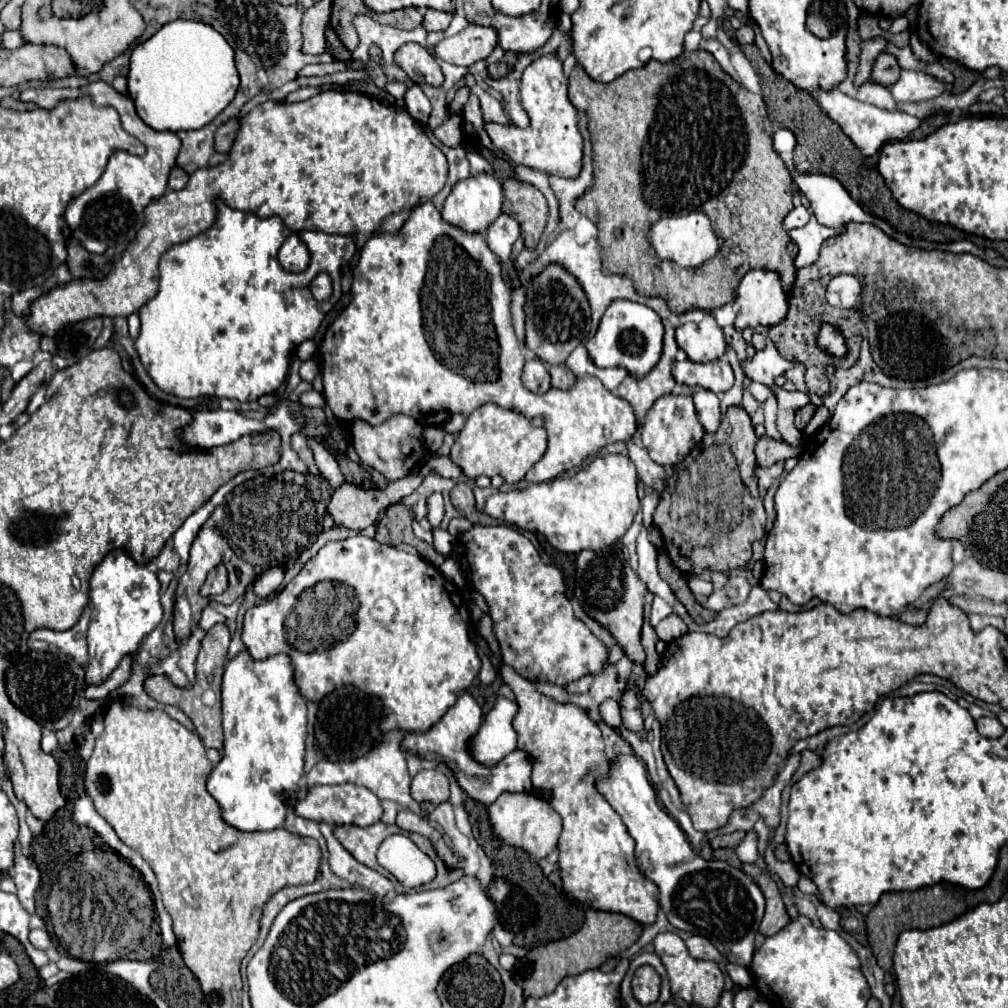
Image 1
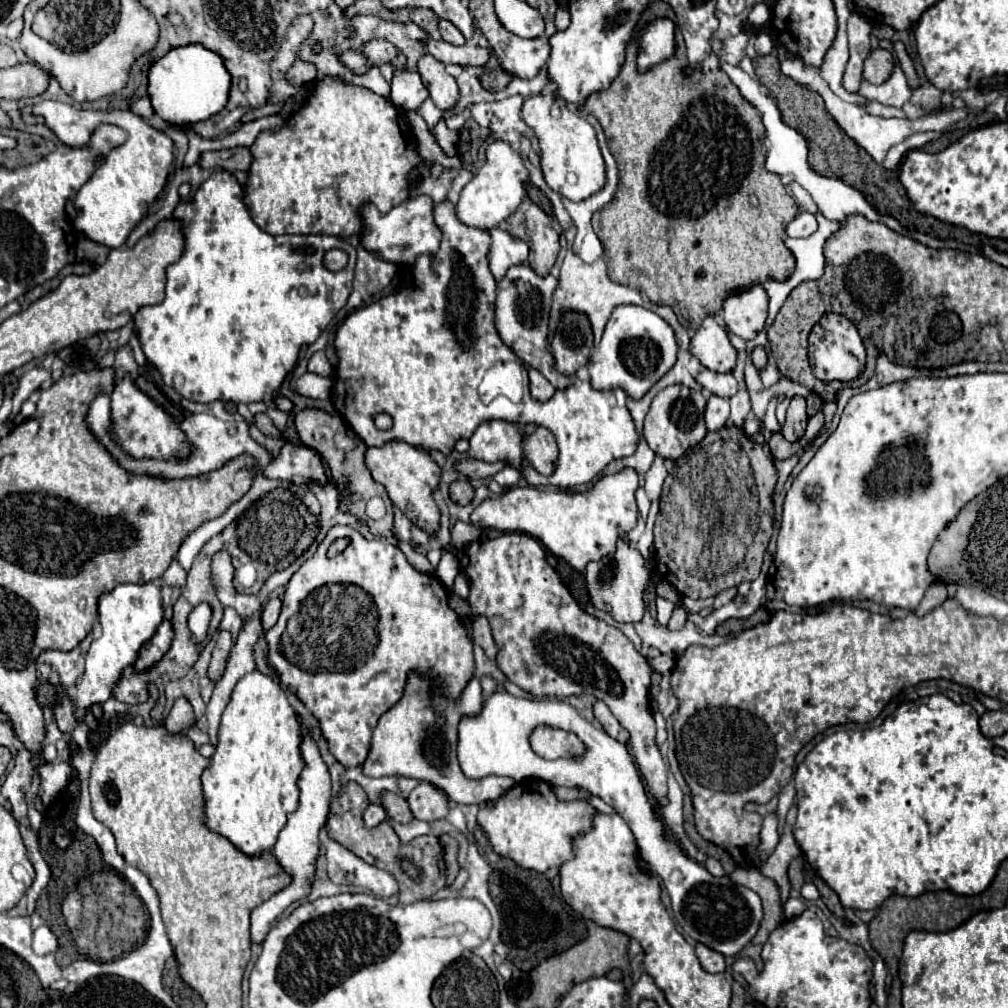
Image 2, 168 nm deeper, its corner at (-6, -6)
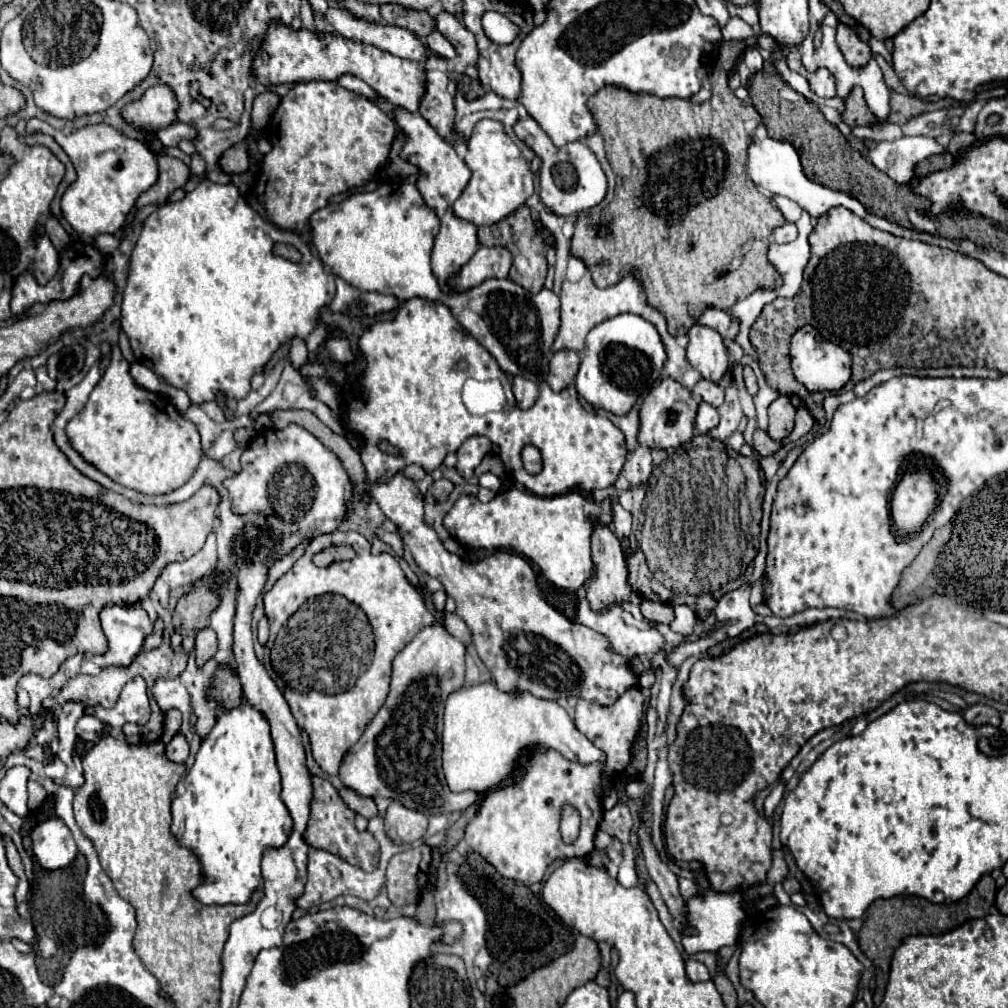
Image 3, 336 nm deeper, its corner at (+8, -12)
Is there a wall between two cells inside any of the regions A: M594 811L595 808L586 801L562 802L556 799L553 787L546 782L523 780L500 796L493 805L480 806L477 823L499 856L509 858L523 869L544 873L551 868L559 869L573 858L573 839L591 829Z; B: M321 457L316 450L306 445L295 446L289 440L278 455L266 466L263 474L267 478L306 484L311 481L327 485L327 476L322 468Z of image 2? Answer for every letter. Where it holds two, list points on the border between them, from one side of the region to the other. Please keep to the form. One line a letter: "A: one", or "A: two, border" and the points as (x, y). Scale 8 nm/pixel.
A: one
B: one

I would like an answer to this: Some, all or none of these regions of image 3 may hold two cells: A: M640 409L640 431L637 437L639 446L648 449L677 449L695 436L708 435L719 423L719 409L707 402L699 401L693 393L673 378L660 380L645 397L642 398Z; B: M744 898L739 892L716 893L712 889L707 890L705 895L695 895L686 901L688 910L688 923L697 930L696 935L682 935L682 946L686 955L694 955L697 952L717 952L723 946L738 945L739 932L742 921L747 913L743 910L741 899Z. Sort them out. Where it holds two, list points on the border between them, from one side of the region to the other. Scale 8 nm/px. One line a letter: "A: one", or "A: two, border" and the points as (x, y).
A: two, border (699, 401), (694, 421), (694, 431), (696, 433)
B: one

